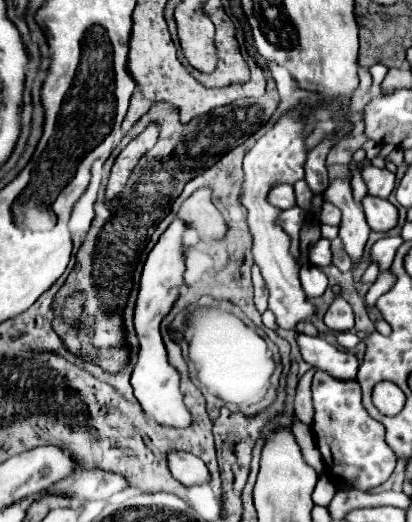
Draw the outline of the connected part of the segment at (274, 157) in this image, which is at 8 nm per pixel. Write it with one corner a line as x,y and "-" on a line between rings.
289,110
285,112
247,152
243,160
245,182
243,182
243,206
249,210
249,230
253,234
253,258
261,270
263,280
271,292
269,296
269,310
275,314
279,328
293,328
301,320
311,320
315,306
307,300
301,284
299,284
299,266
295,264
293,256
289,254
289,236
277,226
277,216
281,210
267,202
267,192
277,182
297,182
303,178
303,164
307,156
307,148
303,142
303,112

